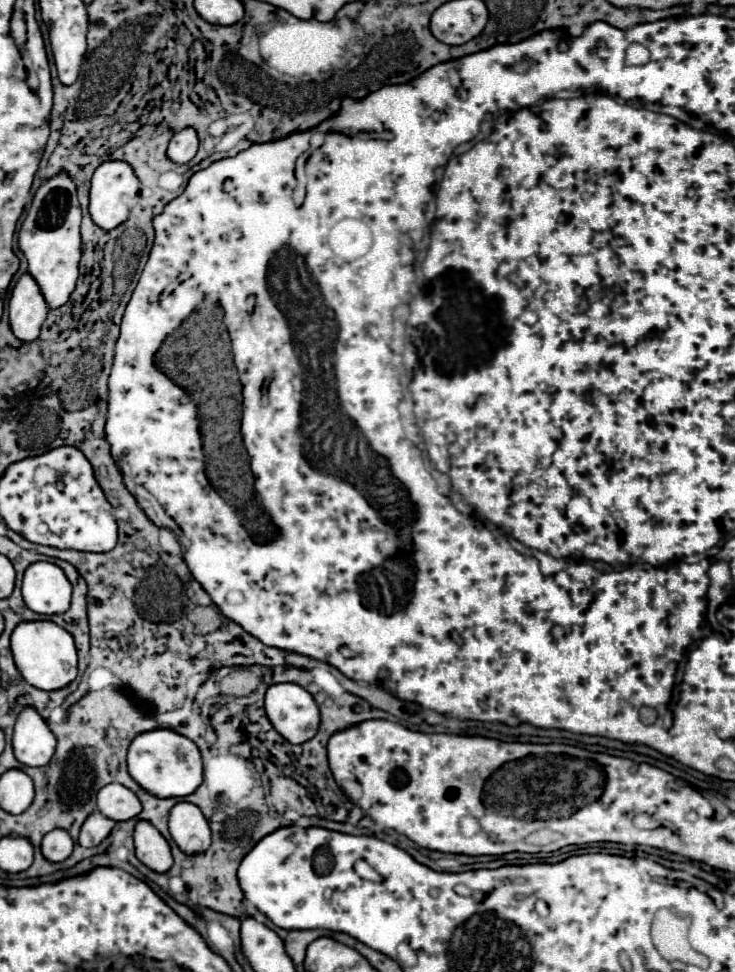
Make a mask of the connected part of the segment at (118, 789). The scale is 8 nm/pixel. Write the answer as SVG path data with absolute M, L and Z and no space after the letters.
M109 783L97 793L97 809L113 821L127 821L141 813L141 803L127 787Z

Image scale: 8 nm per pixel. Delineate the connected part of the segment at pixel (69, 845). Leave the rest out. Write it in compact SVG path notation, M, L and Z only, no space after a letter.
M49 831L49 835L45 835L43 843L41 843L41 851L45 855L45 859L49 861L63 861L71 855L73 851L73 839L69 835L69 831Z

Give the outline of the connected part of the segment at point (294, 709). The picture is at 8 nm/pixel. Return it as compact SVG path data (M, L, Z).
M277 683L267 689L265 711L275 727L289 743L305 743L319 729L319 709L313 697L295 683Z

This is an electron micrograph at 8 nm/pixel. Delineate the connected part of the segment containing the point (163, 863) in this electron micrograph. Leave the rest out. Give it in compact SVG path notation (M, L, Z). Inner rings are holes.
M137 821L133 837L135 837L137 859L141 863L145 863L149 869L153 869L157 873L169 871L169 867L173 865L169 843L151 823Z

